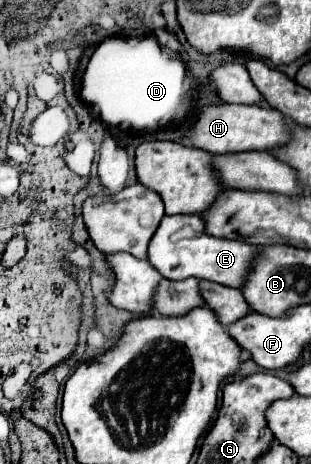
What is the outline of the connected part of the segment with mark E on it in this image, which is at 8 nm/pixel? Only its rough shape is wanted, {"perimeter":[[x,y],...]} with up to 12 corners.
{"perimeter":[[164,215],[148,261],[166,279],[242,289],[262,247]]}

